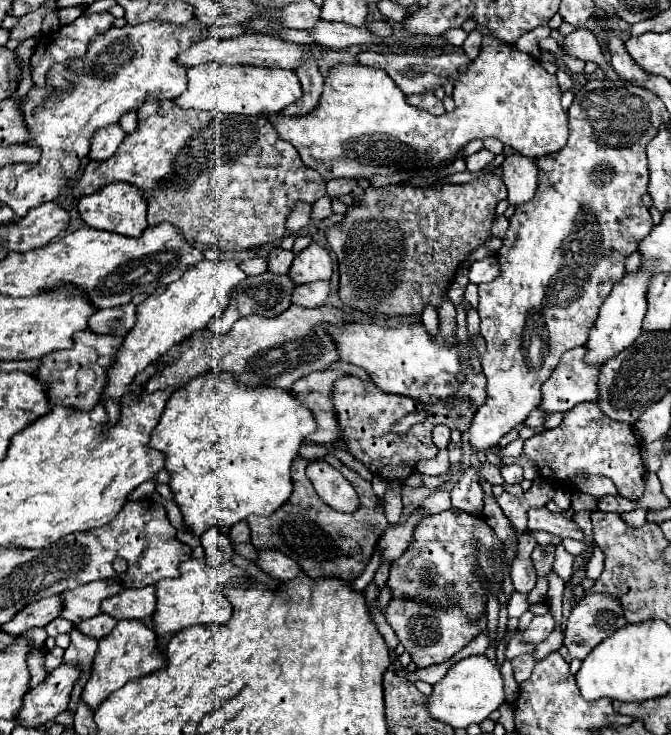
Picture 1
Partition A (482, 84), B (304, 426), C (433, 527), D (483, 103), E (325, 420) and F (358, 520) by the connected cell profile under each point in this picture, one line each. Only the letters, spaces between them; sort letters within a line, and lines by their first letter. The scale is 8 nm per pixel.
A D
B
C
E
F

